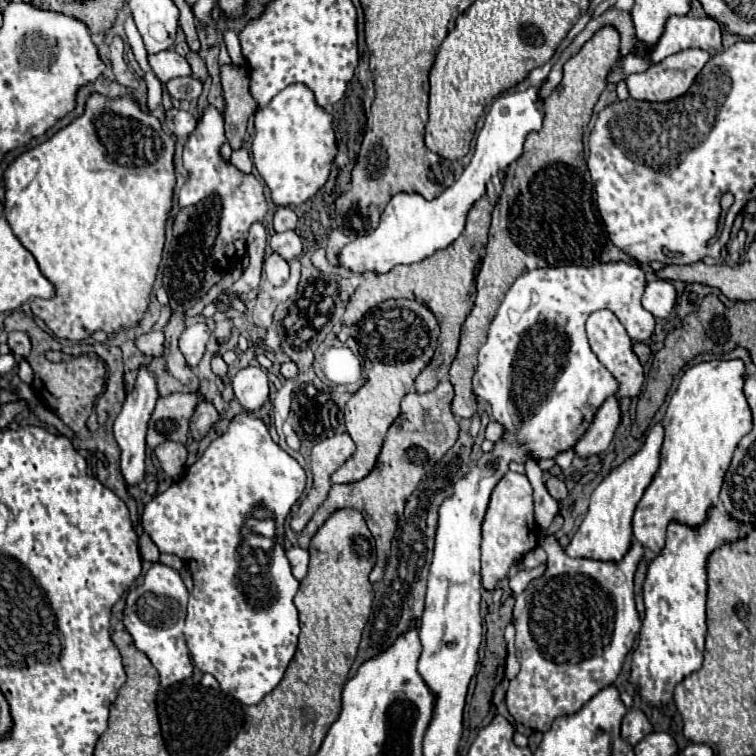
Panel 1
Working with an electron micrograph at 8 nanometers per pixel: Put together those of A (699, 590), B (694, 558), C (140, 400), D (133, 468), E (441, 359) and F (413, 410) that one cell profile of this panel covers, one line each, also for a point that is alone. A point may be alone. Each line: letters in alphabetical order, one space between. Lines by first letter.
A B
C D
E
F

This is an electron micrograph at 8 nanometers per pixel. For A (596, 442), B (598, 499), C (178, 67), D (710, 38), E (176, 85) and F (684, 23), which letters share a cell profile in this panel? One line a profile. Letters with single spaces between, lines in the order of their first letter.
A
B
C
D F
E

